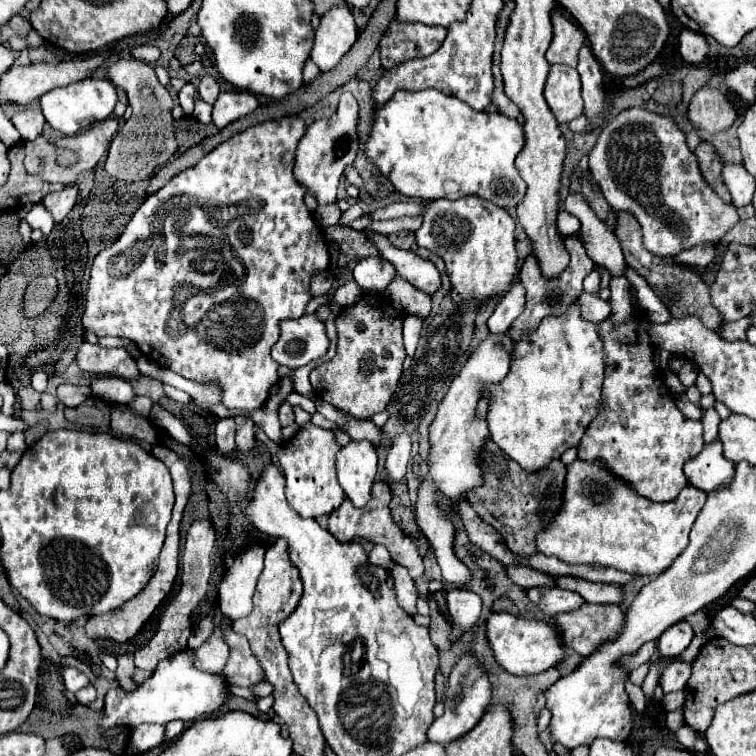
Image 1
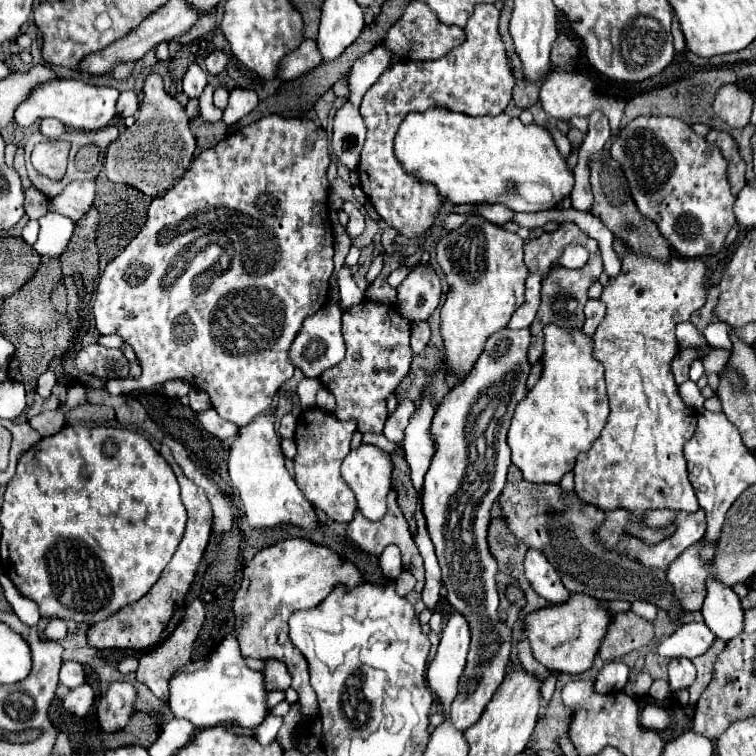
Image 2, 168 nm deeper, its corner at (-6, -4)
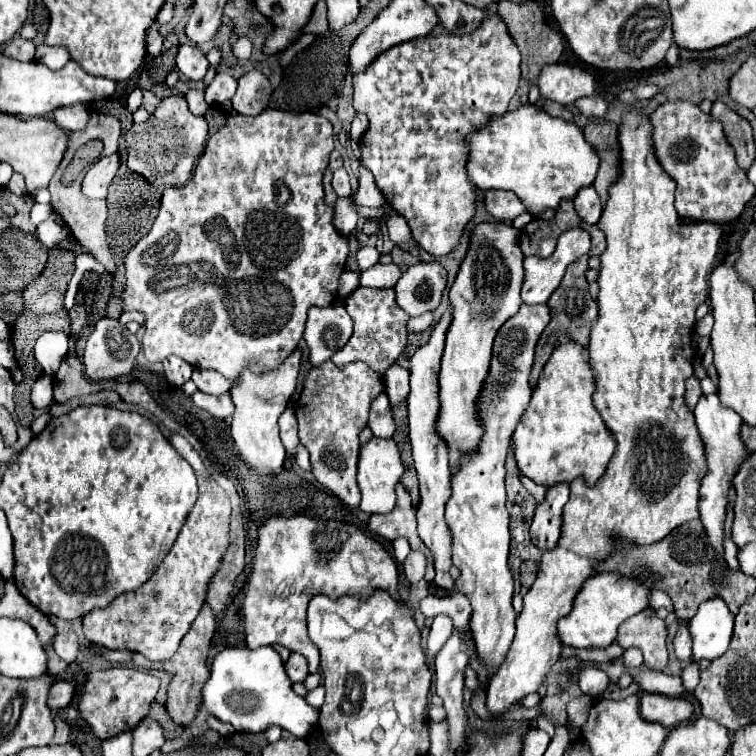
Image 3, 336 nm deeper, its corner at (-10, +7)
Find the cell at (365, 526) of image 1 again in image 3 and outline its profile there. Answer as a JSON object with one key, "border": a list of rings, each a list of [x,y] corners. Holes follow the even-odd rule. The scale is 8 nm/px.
{"border":[[[397,485],[397,505],[391,513],[385,515],[371,515],[367,521],[367,531],[371,535],[383,537],[387,541],[393,541],[395,537],[405,537],[413,551],[419,551],[431,559],[431,553],[427,553],[423,541],[419,541],[417,535],[417,521],[415,521],[415,507],[411,503],[409,493],[403,489],[403,485]]]}

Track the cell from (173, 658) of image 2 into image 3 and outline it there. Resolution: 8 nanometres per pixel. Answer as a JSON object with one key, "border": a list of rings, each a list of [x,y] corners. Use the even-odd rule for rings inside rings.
{"border":[[[205,601],[205,605],[201,607],[197,619],[193,621],[189,633],[181,639],[179,643],[179,649],[175,651],[175,655],[167,661],[161,661],[161,663],[153,663],[149,661],[147,657],[143,655],[135,655],[133,657],[133,663],[137,667],[143,667],[143,669],[163,669],[167,673],[173,675],[171,683],[167,685],[167,703],[165,703],[165,709],[167,713],[171,715],[171,719],[177,723],[177,725],[189,725],[199,709],[199,689],[203,687],[203,681],[207,681],[207,673],[209,673],[209,667],[207,667],[207,653],[209,653],[209,645],[211,645],[211,637],[213,637],[213,631],[215,631],[215,617],[213,617],[213,609],[211,605]]]}

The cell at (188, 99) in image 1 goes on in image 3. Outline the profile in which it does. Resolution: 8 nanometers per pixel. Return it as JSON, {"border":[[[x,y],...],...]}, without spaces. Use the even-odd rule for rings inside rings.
{"border":[[[181,45],[177,55],[177,69],[189,79],[189,81],[201,81],[207,73],[207,57],[201,49],[193,45]]]}

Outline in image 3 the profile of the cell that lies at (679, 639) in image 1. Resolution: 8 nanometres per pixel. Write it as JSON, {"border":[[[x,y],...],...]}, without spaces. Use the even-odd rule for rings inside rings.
{"border":[[[715,597],[699,605],[697,615],[689,621],[689,633],[693,639],[693,657],[717,659],[727,651],[733,633],[733,617],[723,599]]]}

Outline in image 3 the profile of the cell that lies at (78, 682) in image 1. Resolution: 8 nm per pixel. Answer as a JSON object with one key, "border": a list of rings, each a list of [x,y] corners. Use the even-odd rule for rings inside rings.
{"border":[[[59,633],[55,643],[53,643],[55,653],[67,661],[73,663],[77,659],[77,651],[79,651],[79,643],[77,643],[77,635],[75,633]]]}

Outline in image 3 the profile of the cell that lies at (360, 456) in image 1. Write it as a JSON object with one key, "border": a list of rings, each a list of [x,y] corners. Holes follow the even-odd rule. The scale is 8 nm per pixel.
{"border":[[[373,437],[369,443],[361,445],[359,465],[357,465],[357,481],[361,489],[359,509],[365,513],[389,513],[395,507],[395,485],[403,473],[405,467],[399,459],[399,449],[393,439]]]}

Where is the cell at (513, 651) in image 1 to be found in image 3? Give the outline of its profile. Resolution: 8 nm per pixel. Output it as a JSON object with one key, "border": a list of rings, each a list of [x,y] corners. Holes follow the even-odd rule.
{"border":[[[617,573],[593,575],[575,595],[571,613],[557,623],[557,637],[561,645],[569,645],[575,649],[605,649],[615,641],[617,627],[645,607],[649,607],[649,591],[641,587],[639,581],[619,577]]]}

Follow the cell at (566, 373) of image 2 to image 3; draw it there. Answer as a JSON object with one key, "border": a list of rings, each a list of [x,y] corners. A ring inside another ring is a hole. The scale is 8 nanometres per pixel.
{"border":[[[579,343],[557,347],[545,363],[531,405],[519,419],[511,437],[521,473],[535,483],[551,487],[561,481],[571,483],[575,477],[585,475],[591,485],[605,473],[615,441],[593,405],[595,373],[591,371],[589,347]]]}

